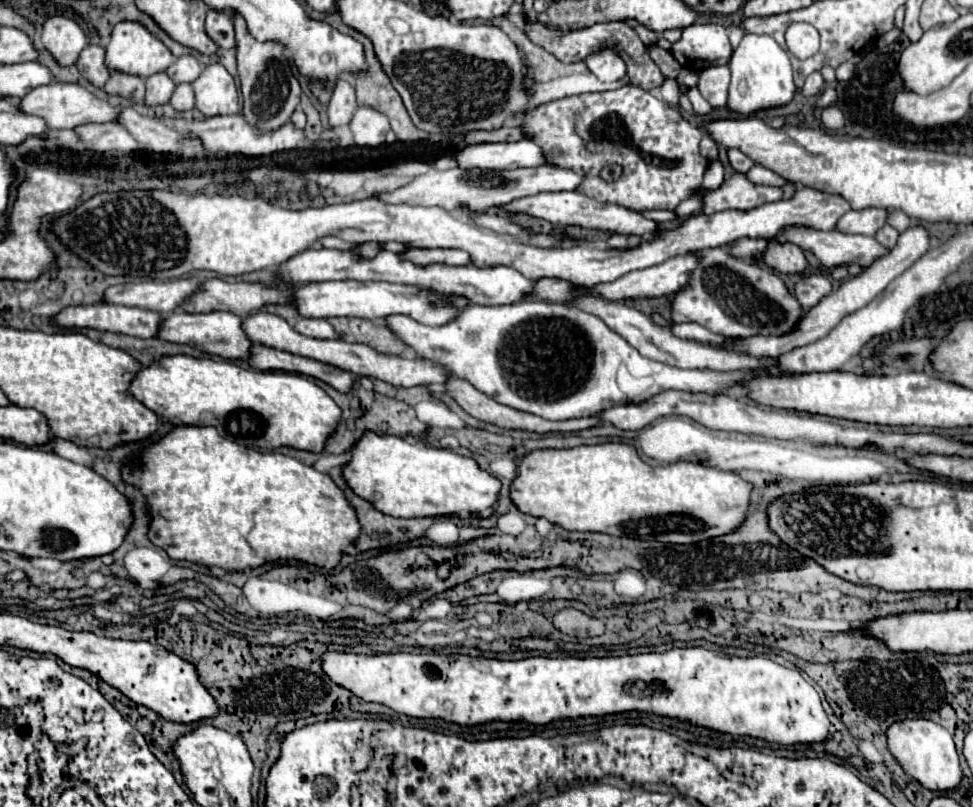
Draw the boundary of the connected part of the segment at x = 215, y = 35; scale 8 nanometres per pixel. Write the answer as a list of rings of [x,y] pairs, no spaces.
[[[207,10],[205,18],[205,32],[207,36],[219,46],[219,48],[235,48],[235,30],[233,30],[233,20],[227,12],[215,12]]]

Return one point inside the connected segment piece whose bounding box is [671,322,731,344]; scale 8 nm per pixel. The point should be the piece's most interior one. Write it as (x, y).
(688, 330)

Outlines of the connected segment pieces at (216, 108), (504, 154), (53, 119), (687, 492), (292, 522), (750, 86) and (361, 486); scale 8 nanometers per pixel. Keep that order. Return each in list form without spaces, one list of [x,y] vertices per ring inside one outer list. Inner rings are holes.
[[[221,64],[205,66],[201,76],[191,82],[191,86],[195,90],[195,106],[203,116],[211,118],[239,112],[235,80]]]
[[[519,140],[513,144],[473,144],[457,150],[453,160],[463,170],[509,170],[521,166],[545,164],[543,150],[533,140]]]
[[[53,82],[53,84],[39,86],[39,88],[31,90],[27,96],[21,98],[19,110],[27,112],[31,116],[43,118],[49,130],[51,128],[75,128],[75,126],[87,124],[87,122],[115,122],[119,112],[121,112],[121,108],[113,108],[105,100],[95,98],[83,86],[79,86],[79,84],[61,84],[61,82]]]
[[[607,442],[597,446],[577,446],[567,450],[533,450],[519,462],[519,476],[511,484],[511,498],[525,514],[547,518],[565,530],[607,532],[637,540],[657,540],[663,544],[697,544],[715,536],[735,532],[747,516],[753,484],[735,472],[717,470],[699,462],[675,462],[651,466],[639,458],[629,444]]]
[[[213,426],[173,428],[163,440],[141,452],[139,460],[143,464],[135,472],[123,470],[123,480],[135,484],[145,494],[153,516],[149,540],[173,560],[219,566],[229,572],[259,568],[279,560],[297,560],[331,570],[341,562],[343,550],[363,530],[355,508],[329,474],[321,474],[313,466],[279,452],[257,452],[239,446],[219,436]]]
[[[745,34],[729,60],[729,70],[731,70],[731,84],[727,108],[743,116],[751,116],[755,112],[769,108],[787,106],[797,92],[797,86],[793,82],[791,60],[787,52],[771,36]]]
[[[363,436],[363,440],[355,444],[355,452],[351,452],[343,474],[355,494],[383,514],[397,518],[433,518],[461,512],[481,514],[495,508],[501,492],[501,480],[483,470],[473,458],[449,448],[407,442],[399,436]]]

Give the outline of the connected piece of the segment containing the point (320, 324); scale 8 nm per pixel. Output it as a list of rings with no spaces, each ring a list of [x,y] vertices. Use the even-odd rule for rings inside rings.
[[[299,318],[295,324],[295,330],[309,338],[335,338],[335,330],[327,320],[315,320],[315,318]]]

